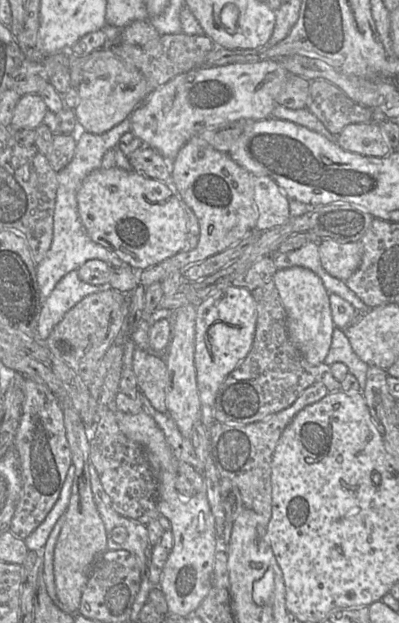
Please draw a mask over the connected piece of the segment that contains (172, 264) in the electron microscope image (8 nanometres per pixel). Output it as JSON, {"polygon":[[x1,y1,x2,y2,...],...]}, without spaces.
{"polygon":[[195,136,183,146,170,163,171,181,179,197,198,218,200,232,197,247,183,250,163,262,138,273,138,284,149,287,162,282,175,271,220,253,256,230,258,211,254,200,254,175,234,161,226,152,213,148]]}

